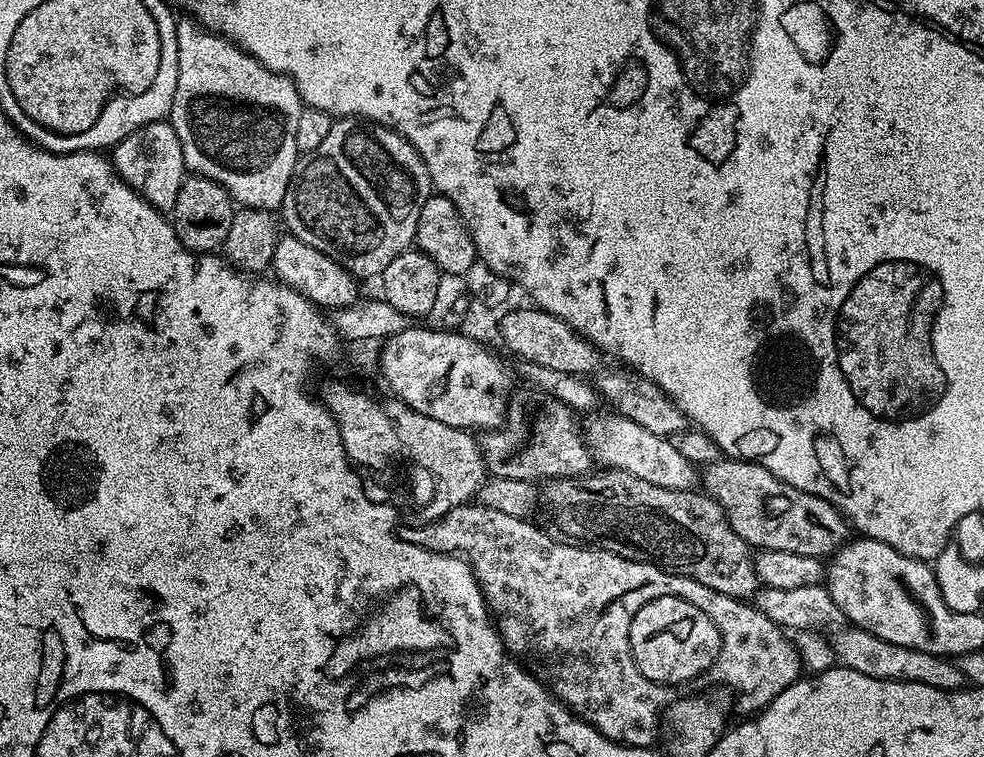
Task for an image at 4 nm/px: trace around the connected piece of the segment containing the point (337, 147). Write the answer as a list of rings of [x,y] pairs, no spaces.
[[[340,118],[333,123],[330,134],[318,145],[318,150],[307,153],[292,171],[290,186],[282,205],[282,224],[291,235],[306,246],[322,250],[334,262],[357,278],[379,277],[398,258],[398,254],[413,247],[418,230],[418,214],[426,206],[434,189],[426,162],[414,150],[401,132],[395,132],[374,120]]]

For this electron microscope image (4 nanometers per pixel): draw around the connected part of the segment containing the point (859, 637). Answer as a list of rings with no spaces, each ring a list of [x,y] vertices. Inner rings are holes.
[[[844,626],[833,631],[830,641],[843,667],[858,670],[858,674],[866,674],[870,678],[922,682],[926,686],[938,686],[947,692],[955,692],[966,684],[959,663],[953,662],[949,657],[935,656],[926,650],[914,650],[910,646],[897,646],[894,642],[886,642],[886,638],[878,638],[855,626]]]

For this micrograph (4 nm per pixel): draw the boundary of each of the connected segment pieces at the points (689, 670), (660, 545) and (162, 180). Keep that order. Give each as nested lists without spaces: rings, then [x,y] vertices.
[[[663,596],[648,602],[635,614],[630,626],[632,657],[648,681],[665,686],[688,682],[717,663],[721,634],[709,616],[688,600]]]
[[[593,470],[587,476],[563,476],[560,480],[551,481],[547,488],[549,500],[548,516],[552,519],[553,526],[557,528],[555,531],[561,537],[567,538],[569,541],[581,546],[591,546],[600,548],[604,552],[613,552],[627,560],[666,568],[669,572],[675,572],[678,576],[689,576],[698,582],[702,582],[702,586],[710,586],[710,590],[718,590],[718,594],[733,596],[735,600],[755,597],[758,591],[758,581],[756,578],[756,561],[753,553],[750,551],[750,546],[732,529],[728,521],[728,515],[724,513],[722,506],[718,506],[718,502],[703,491],[679,492],[678,490],[666,490],[662,486],[653,486],[650,482],[642,482],[642,478],[634,478],[634,474],[619,470]]]
[[[167,119],[150,122],[122,138],[122,142],[112,145],[110,149],[112,167],[121,178],[135,188],[146,202],[154,205],[159,212],[171,213],[174,202],[178,202],[178,190],[186,175],[182,158],[182,142],[174,134],[174,126]]]

